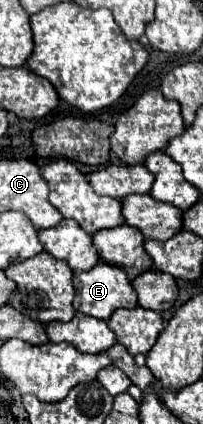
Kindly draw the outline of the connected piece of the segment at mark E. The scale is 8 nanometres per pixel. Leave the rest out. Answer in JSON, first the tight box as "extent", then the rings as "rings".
{"extent":[73,263,137,319],"rings":[[[97,263],[93,269],[89,271],[77,271],[73,275],[73,285],[75,285],[75,311],[97,317],[97,319],[109,319],[113,315],[113,311],[125,307],[125,309],[133,309],[137,305],[137,293],[131,287],[129,277],[123,273],[121,267],[117,265],[109,265],[109,263]]]}

